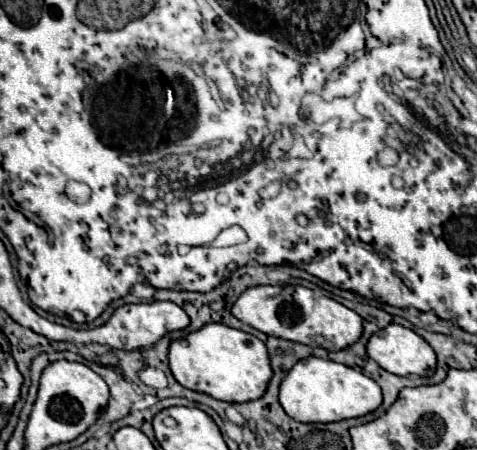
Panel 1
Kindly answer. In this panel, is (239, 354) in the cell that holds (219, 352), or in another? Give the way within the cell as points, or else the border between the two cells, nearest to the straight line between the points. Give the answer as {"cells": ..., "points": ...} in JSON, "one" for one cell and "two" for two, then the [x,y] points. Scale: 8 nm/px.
{"cells":"one","points":[[229,356]]}

